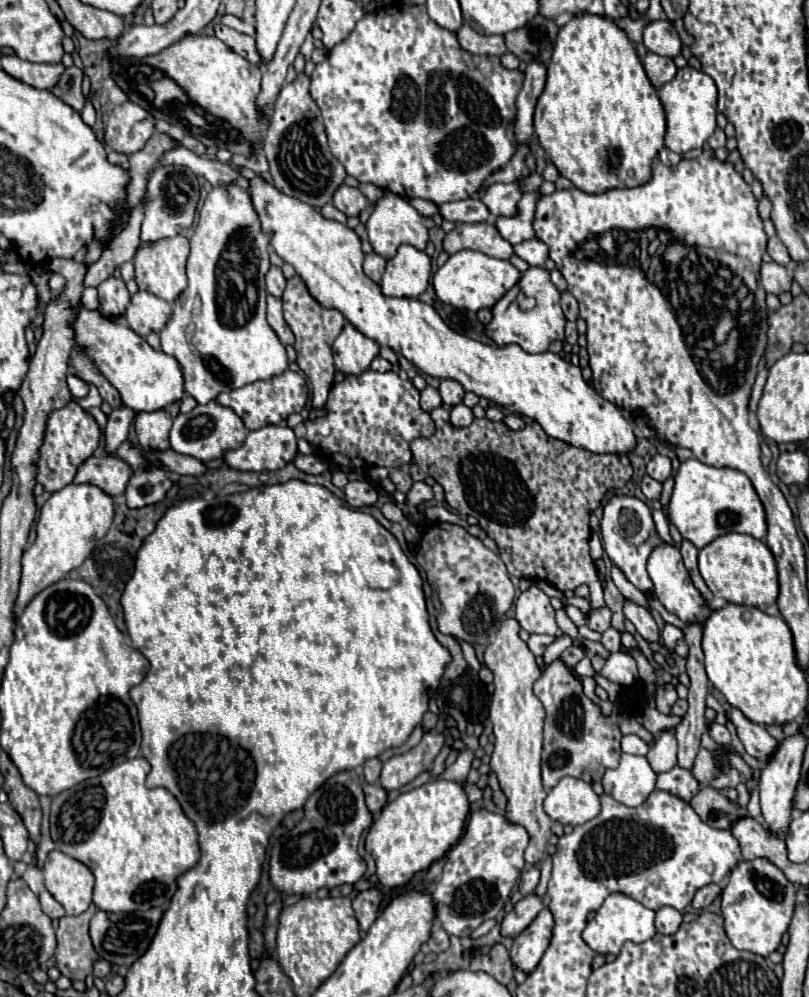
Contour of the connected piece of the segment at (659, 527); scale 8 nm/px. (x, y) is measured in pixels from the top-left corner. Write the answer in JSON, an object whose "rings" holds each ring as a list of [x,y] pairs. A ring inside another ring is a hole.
{"rings":[[[658,509],[658,511],[654,511],[652,513],[654,523],[656,523],[656,531],[660,533],[660,537],[664,539],[664,541],[670,541],[670,545],[674,545],[676,547],[676,543],[674,543],[674,539],[672,539],[672,535],[670,535],[670,531],[668,531],[668,521],[666,521],[666,517],[662,515],[662,511]]]}

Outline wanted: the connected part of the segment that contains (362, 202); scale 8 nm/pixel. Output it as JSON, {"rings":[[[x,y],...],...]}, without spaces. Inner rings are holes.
{"rings":[[[342,185],[336,193],[334,193],[334,205],[346,213],[348,217],[358,217],[364,207],[368,205],[368,199],[360,193],[360,189],[354,189],[354,187],[348,187],[348,185]]]}

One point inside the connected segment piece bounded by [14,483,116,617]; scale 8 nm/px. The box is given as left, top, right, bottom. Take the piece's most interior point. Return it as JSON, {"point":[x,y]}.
{"point":[73,519]}

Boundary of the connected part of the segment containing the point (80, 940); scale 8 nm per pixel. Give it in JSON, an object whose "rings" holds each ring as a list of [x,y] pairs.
{"rings":[[[90,905],[82,915],[66,915],[60,919],[60,925],[56,929],[56,967],[64,977],[72,981],[84,981],[88,975],[92,975],[94,963],[100,959],[88,935],[88,923],[94,913],[96,905]]]}

